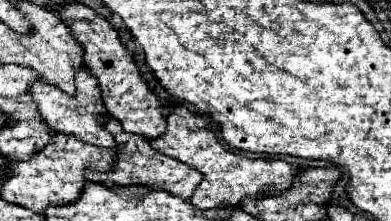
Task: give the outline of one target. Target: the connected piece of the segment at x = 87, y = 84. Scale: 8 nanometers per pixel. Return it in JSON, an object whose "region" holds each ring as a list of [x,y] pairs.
{"region":[[[80,68],[76,72],[76,78],[74,78],[74,86],[76,86],[76,94],[70,96],[66,92],[62,92],[58,86],[52,86],[44,80],[36,80],[30,88],[28,88],[28,94],[32,96],[32,100],[36,102],[38,106],[38,112],[42,116],[42,120],[56,132],[62,132],[62,134],[72,134],[88,144],[96,144],[96,146],[106,146],[106,148],[116,148],[114,144],[114,138],[110,132],[106,132],[102,128],[102,122],[96,118],[96,114],[106,114],[102,102],[100,102],[100,90],[98,90],[98,84],[96,80],[92,78],[92,74],[88,74],[86,68]]]}

